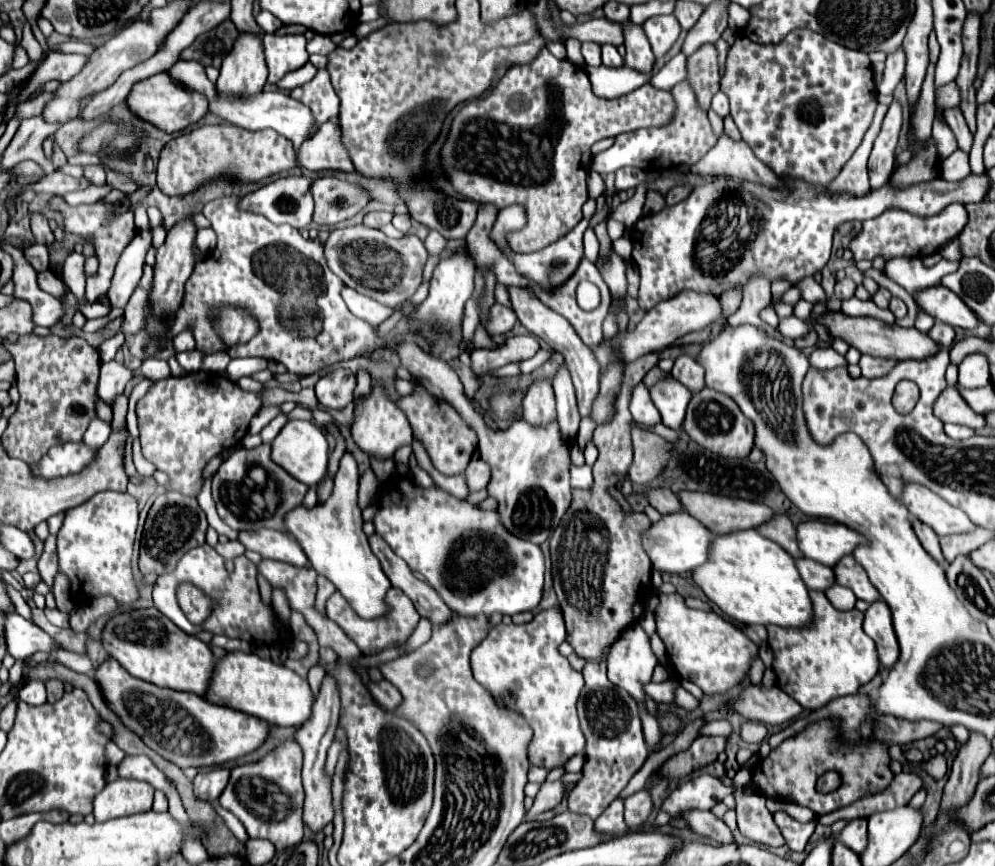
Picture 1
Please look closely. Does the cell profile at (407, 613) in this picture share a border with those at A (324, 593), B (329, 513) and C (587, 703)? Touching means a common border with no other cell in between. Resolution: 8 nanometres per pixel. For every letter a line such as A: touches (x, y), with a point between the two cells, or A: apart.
A: touches (326, 601)
B: touches (357, 612)
C: apart

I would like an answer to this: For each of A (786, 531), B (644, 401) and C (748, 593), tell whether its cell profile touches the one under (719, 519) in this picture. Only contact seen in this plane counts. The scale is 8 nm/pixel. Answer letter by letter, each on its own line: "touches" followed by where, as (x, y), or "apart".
A: touches (764, 522)
B: apart
C: touches (734, 532)

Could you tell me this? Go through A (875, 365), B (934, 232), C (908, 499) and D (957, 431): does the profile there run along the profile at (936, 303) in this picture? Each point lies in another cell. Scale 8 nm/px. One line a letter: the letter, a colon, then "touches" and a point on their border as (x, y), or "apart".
A: apart
B: apart
C: apart
D: apart

